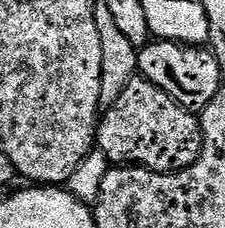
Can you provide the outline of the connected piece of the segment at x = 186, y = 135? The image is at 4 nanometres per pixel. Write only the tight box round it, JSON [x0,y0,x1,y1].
[95,77,205,175]

